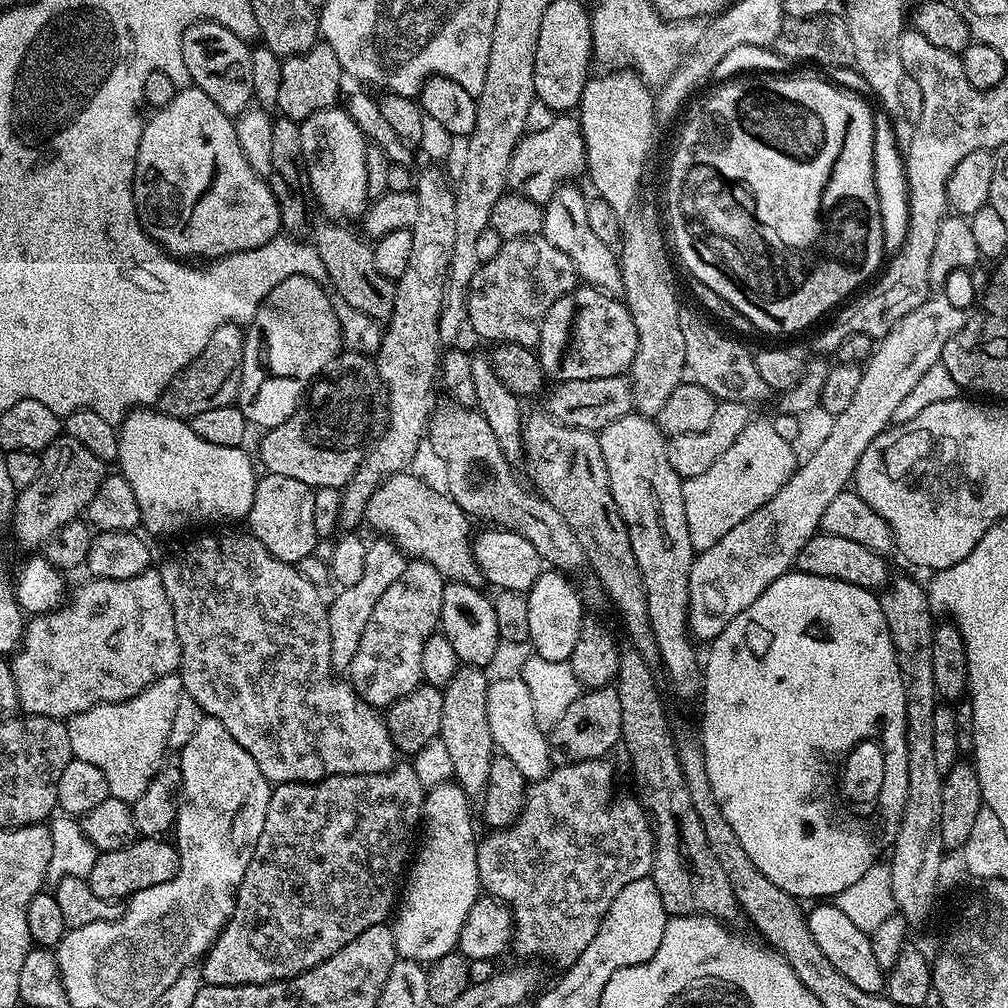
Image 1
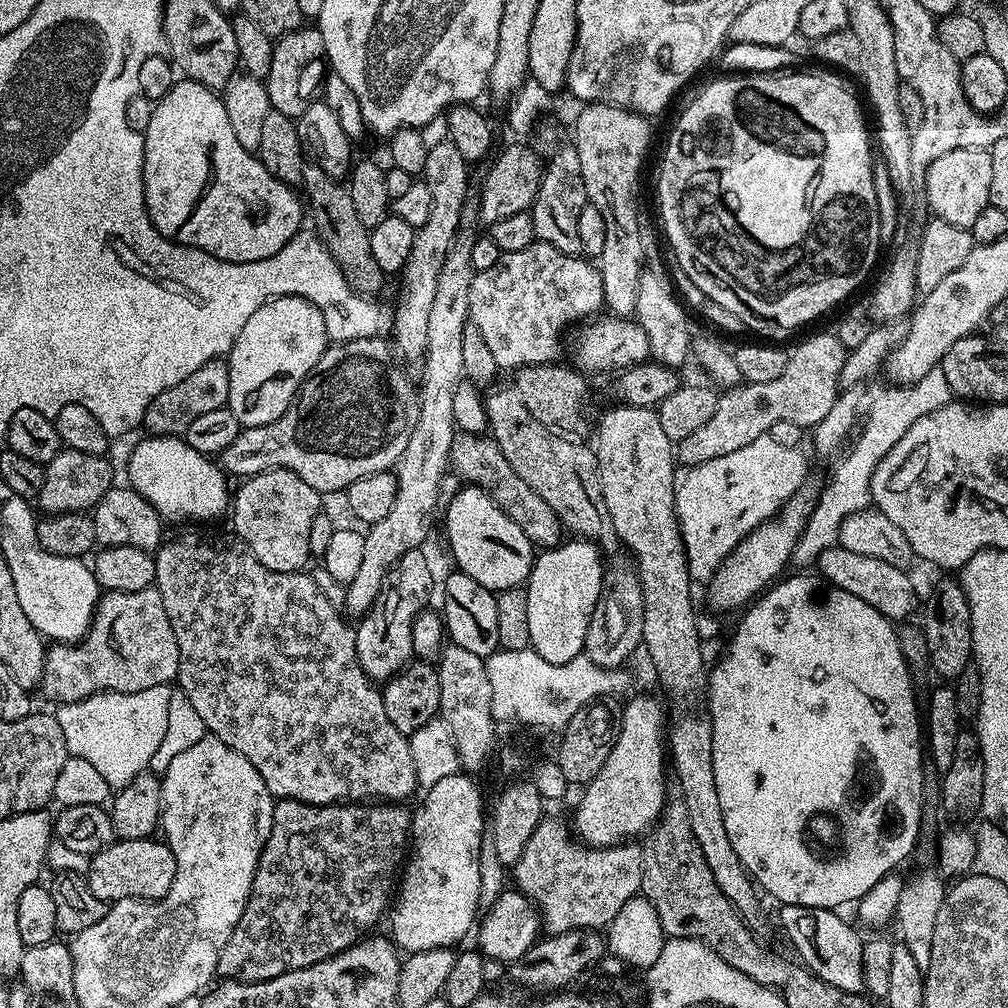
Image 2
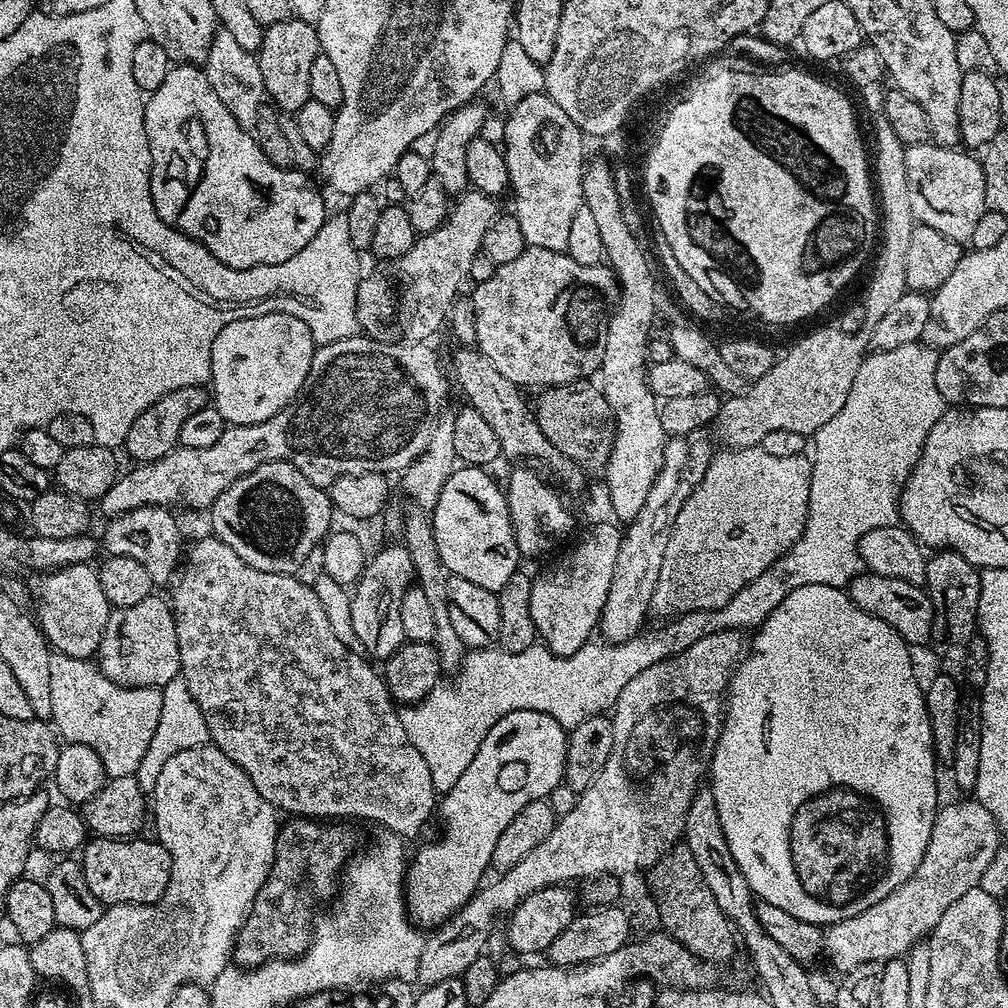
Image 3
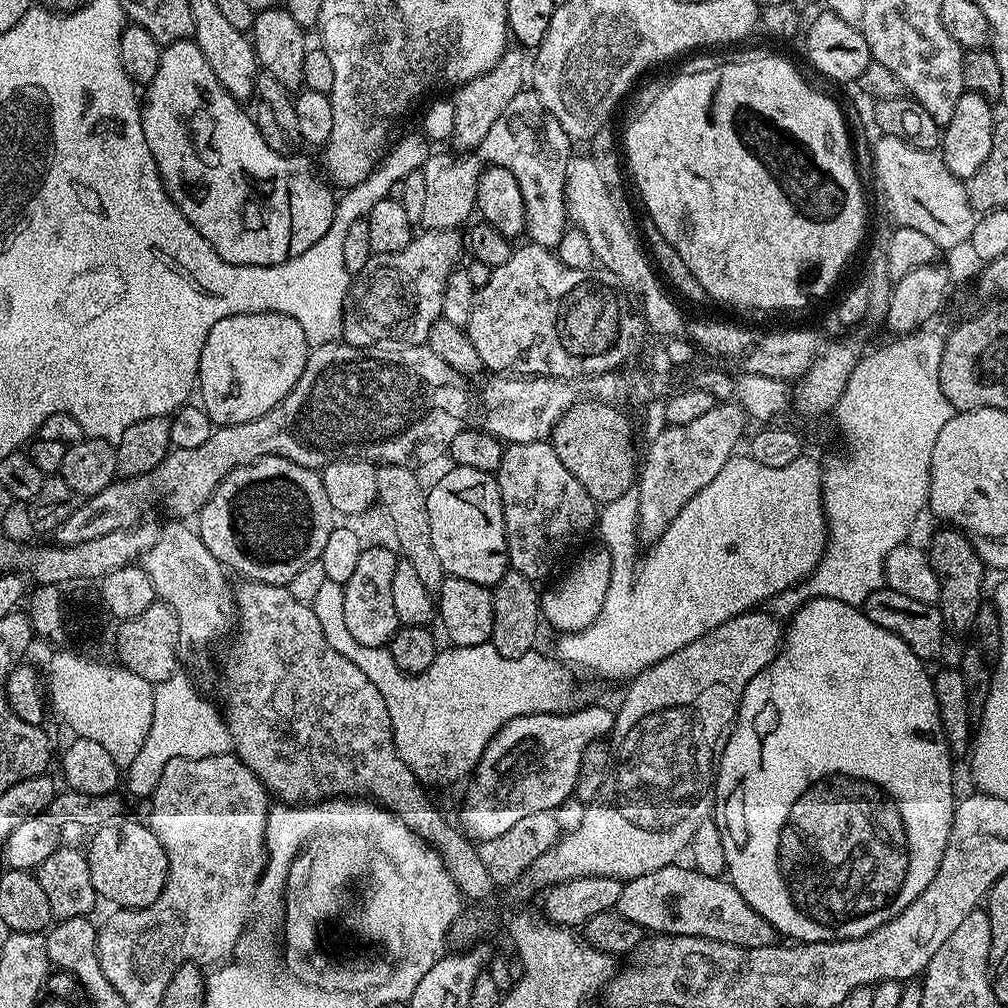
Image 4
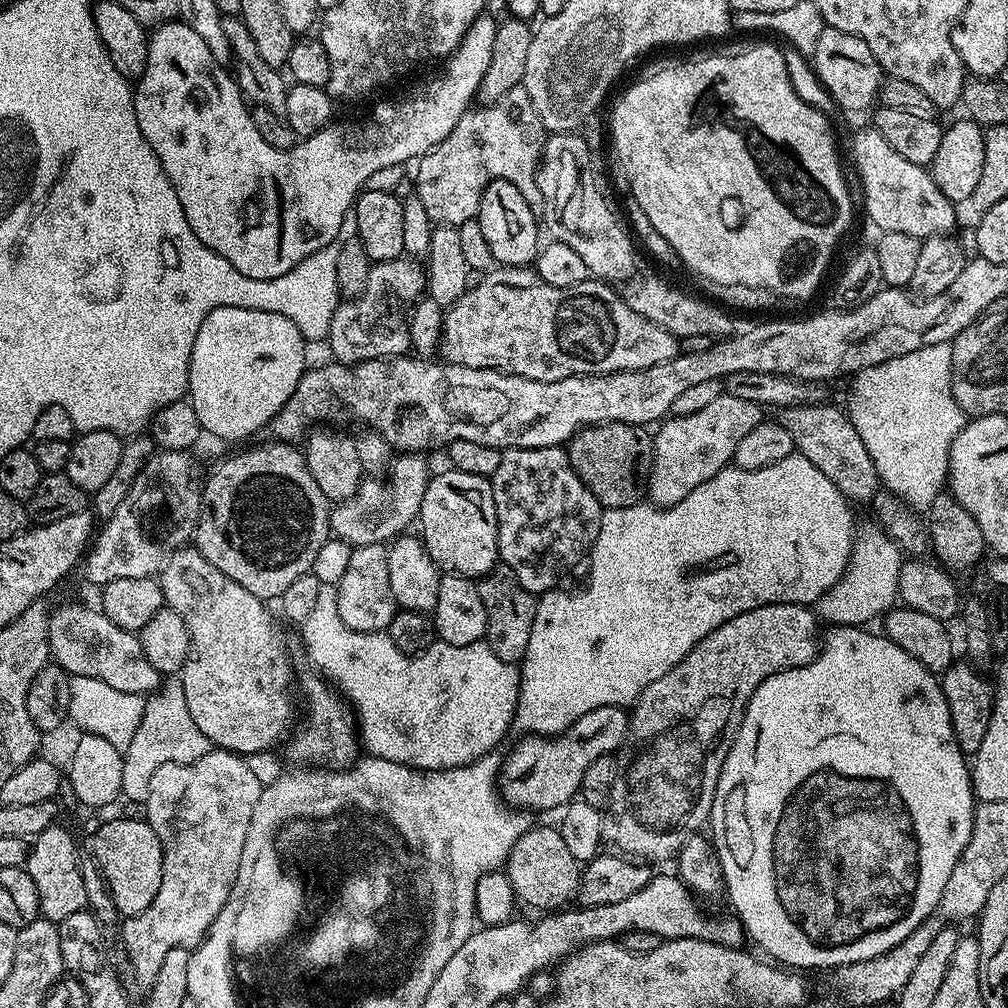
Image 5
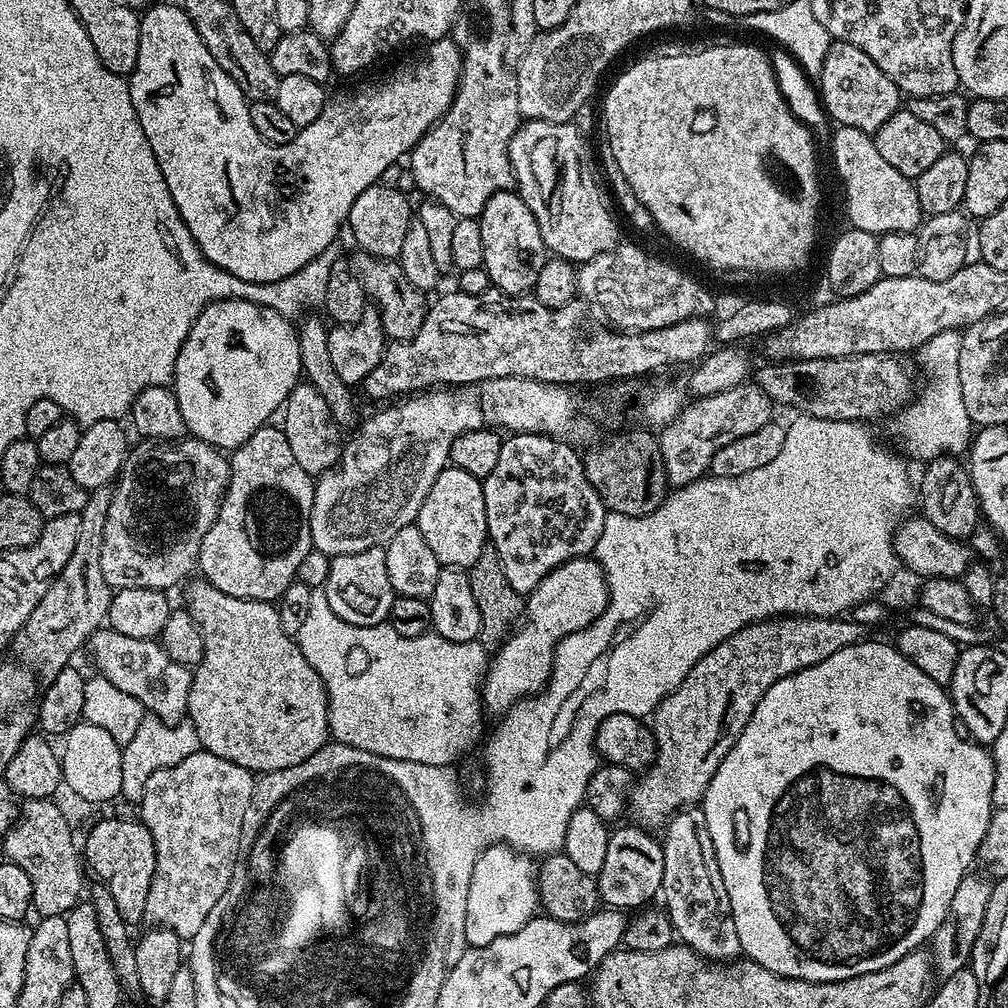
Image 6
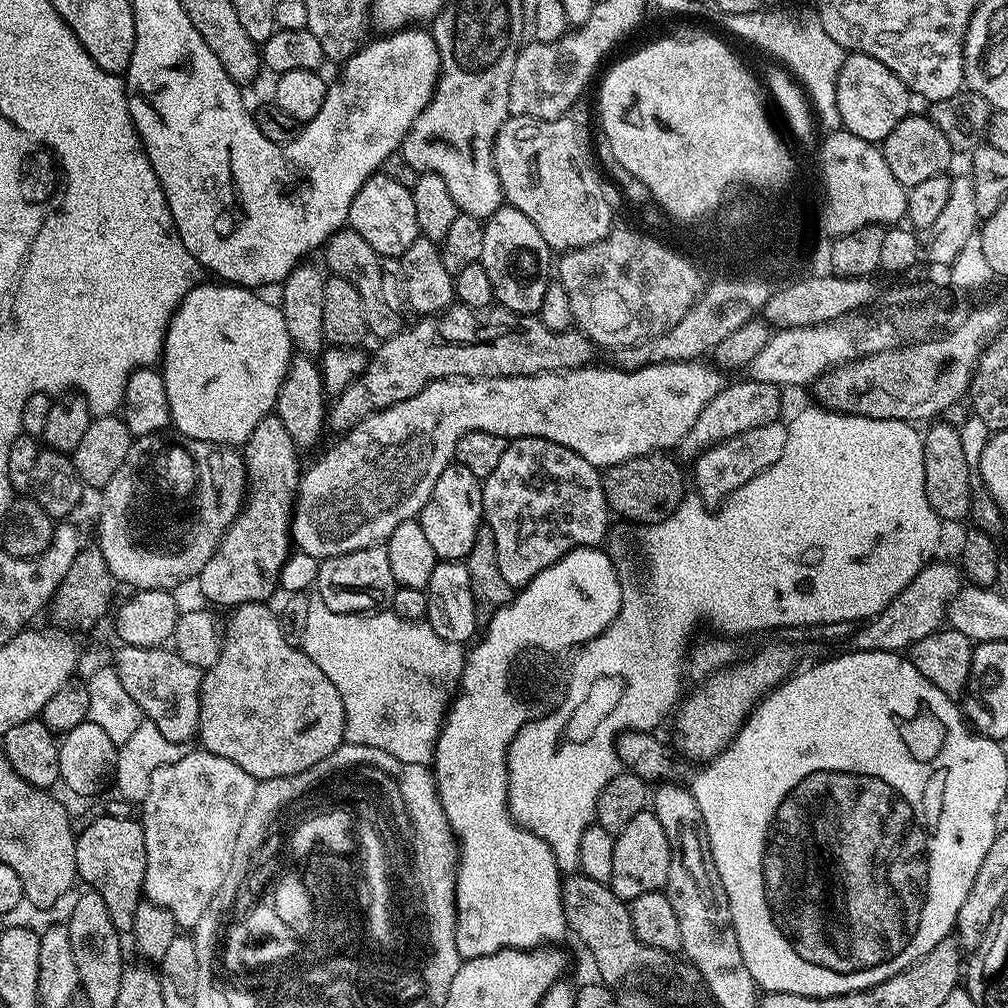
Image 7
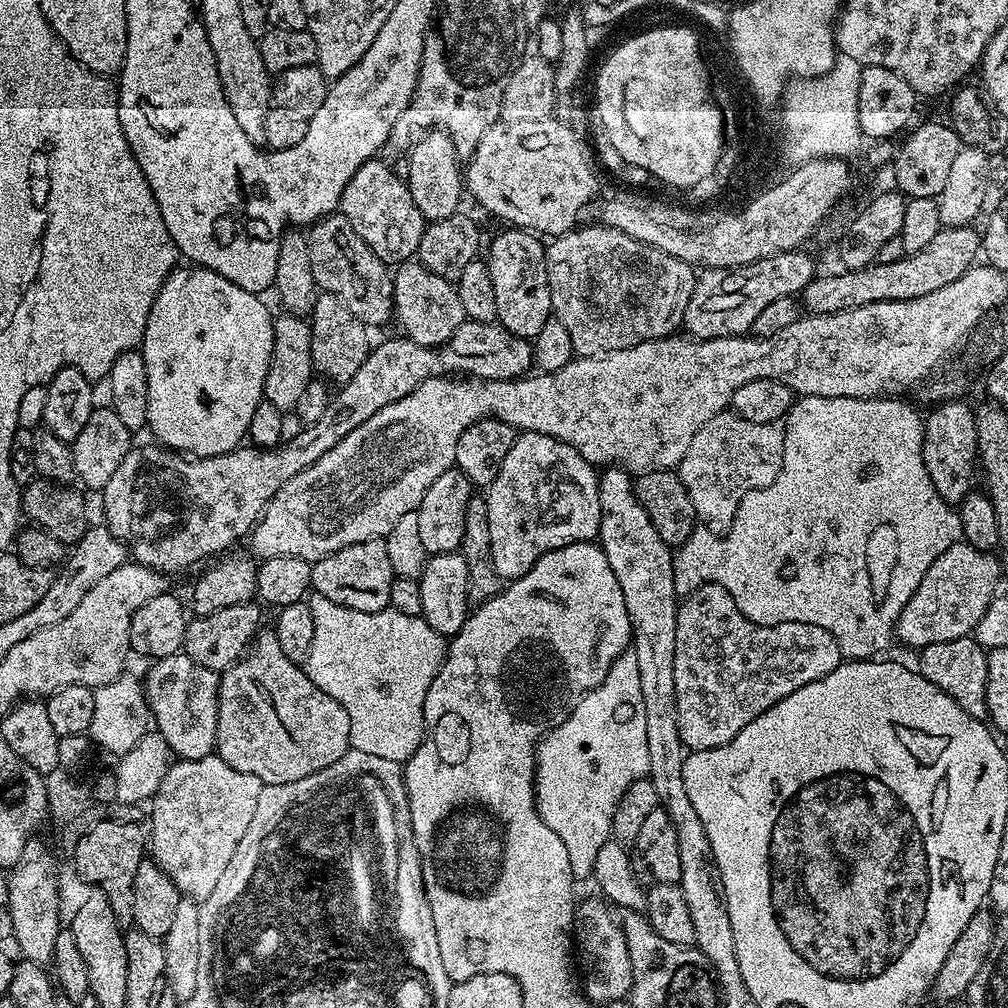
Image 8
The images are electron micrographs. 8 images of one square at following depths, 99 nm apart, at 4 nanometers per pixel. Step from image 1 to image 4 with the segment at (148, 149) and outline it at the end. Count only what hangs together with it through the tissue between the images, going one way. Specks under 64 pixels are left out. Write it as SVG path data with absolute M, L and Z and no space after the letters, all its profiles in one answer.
M195 39L175 40L173 44L163 45L158 62L158 74L154 74L154 78L146 85L146 92L148 97L146 95L143 97L140 121L142 130L146 134L146 146L150 146L150 154L154 154L154 162L160 171L164 189L168 191L178 210L182 210L190 226L194 226L194 230L198 230L198 234L202 234L202 238L206 238L206 242L214 246L214 250L223 260L242 266L274 266L306 254L306 250L310 250L310 246L314 246L314 242L318 242L318 238L322 238L322 234L330 230L330 222L336 213L337 202L337 197L332 196L333 189L325 183L319 171L316 173L312 169L312 164L306 157L275 152L270 150L270 146L266 146L266 142L262 142L262 134L258 134L258 126L252 121L251 115L247 111L243 112L240 109L243 108L241 101L231 96L222 86L222 82L214 78L214 70L210 70L210 62L206 62L206 54L202 54Z

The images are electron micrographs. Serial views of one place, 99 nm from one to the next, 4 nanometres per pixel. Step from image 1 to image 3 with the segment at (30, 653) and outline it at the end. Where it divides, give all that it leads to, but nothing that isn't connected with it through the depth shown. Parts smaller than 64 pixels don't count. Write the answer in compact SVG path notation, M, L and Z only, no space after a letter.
M153 594L134 606L112 609L102 634L98 671L123 688L160 688L180 676L176 620L165 597Z

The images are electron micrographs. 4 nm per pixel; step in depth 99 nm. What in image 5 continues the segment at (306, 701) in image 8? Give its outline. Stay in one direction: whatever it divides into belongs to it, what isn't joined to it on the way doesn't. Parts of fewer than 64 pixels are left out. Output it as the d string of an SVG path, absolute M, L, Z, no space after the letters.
M194 546L180 548L164 563L164 569L158 573L158 583L164 595L165 605L173 608L186 622L186 630L192 643L191 648L188 650L188 657L184 667L178 673L178 681L185 692L186 707L195 725L198 726L199 730L202 730L202 734L217 749L234 752L236 755L245 758L253 758L252 756L258 755L259 752L270 751L280 739L283 741L293 731L294 723L292 724L292 719L296 716L296 708L292 705L292 660L288 657L288 644L284 641L284 636L280 633L279 626L272 621L272 616L268 613L269 605L254 594L250 594L250 590L242 590L242 586L238 586L238 582L226 578L222 574L222 570L215 568Z

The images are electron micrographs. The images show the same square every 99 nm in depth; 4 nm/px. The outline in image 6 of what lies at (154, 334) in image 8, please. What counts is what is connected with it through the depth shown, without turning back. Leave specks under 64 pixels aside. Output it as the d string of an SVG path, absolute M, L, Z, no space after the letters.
M216 300L212 304L207 304L202 310L202 314L198 314L198 318L194 322L194 326L190 330L190 334L186 338L186 342L182 342L182 350L178 354L178 362L176 363L176 374L174 377L174 391L178 398L178 410L182 410L182 418L186 422L189 433L197 440L204 440L207 444L212 444L215 448L221 450L235 450L241 448L252 435L260 428L265 427L269 423L268 420L272 415L279 413L283 409L288 395L296 389L296 385L301 383L302 371L299 356L299 338L297 329L294 327L293 321L287 316L278 314L278 310L267 308L261 304L254 302L246 302L245 300Z

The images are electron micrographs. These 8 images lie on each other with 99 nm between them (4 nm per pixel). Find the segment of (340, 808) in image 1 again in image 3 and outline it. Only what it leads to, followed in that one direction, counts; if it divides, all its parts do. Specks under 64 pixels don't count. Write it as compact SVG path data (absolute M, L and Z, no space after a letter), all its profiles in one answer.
M292 818L289 821L285 828L283 825L277 831L272 869L236 936L230 960L239 968L256 968L271 960L288 960L303 954L312 941L312 903L337 891L338 877L350 854L357 851L356 836L340 825L343 823L320 823L312 818Z

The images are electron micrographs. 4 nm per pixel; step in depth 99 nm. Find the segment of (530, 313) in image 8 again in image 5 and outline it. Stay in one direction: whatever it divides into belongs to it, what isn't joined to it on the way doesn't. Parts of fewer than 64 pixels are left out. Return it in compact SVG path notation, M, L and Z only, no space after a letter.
M491 180L480 195L478 219L482 226L482 235L490 242L490 254L497 265L505 268L522 268L535 261L536 253L542 247L540 232L536 229L538 216L533 205L522 198L522 190L505 180Z

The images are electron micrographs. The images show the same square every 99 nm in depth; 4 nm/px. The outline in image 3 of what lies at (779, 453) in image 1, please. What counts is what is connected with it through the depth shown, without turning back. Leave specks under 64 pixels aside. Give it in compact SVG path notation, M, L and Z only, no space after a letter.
M759 446L717 451L713 455L710 466L706 466L706 474L702 478L702 482L698 482L694 494L690 494L690 498L682 506L682 510L674 522L674 530L668 535L666 558L662 562L658 586L654 590L651 611L655 615L657 612L658 615L664 616L660 618L676 618L685 612L709 612L715 608L726 606L726 602L730 602L730 598L734 598L734 594L738 594L738 590L742 590L744 586L750 582L754 582L754 578L758 578L758 574L762 574L775 560L785 556L802 538L804 527L806 526L806 518L808 517L811 477L812 461L807 455L778 458L775 454L766 454L766 450L762 450Z

